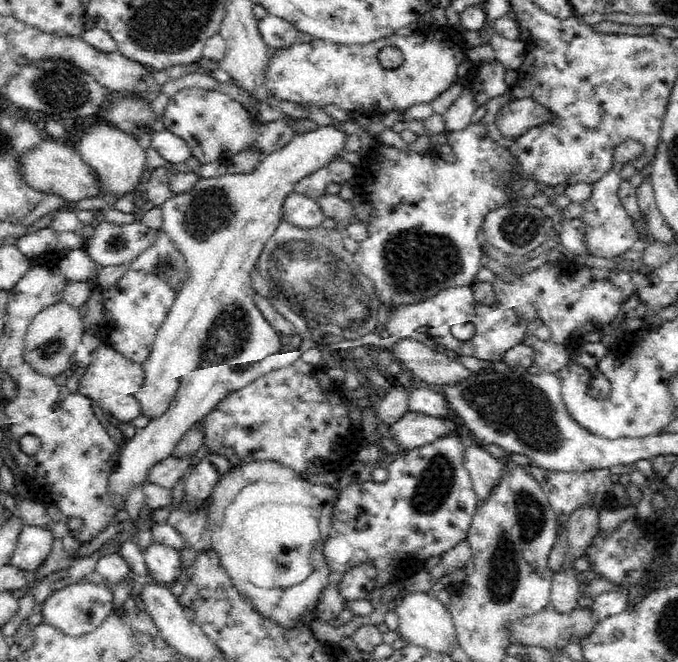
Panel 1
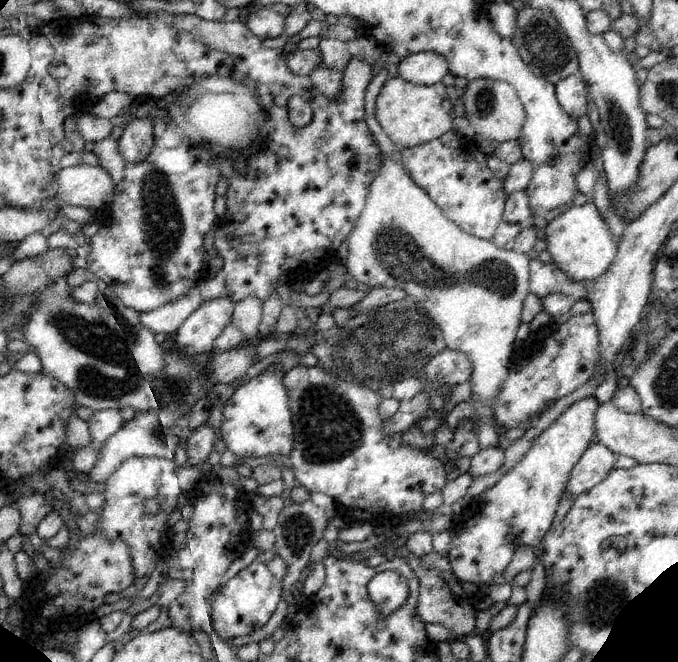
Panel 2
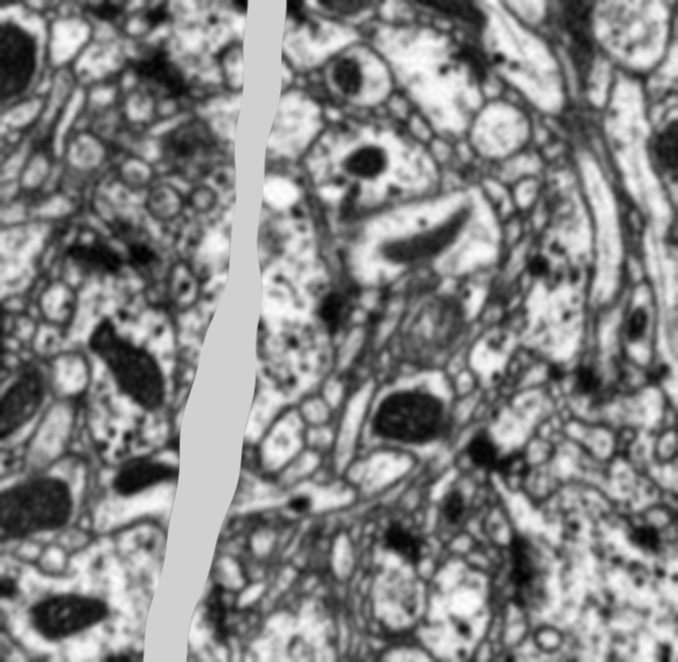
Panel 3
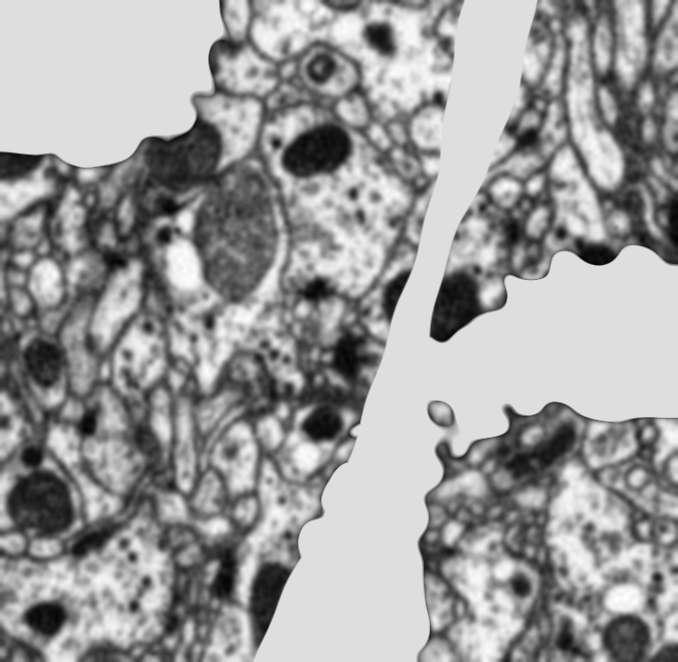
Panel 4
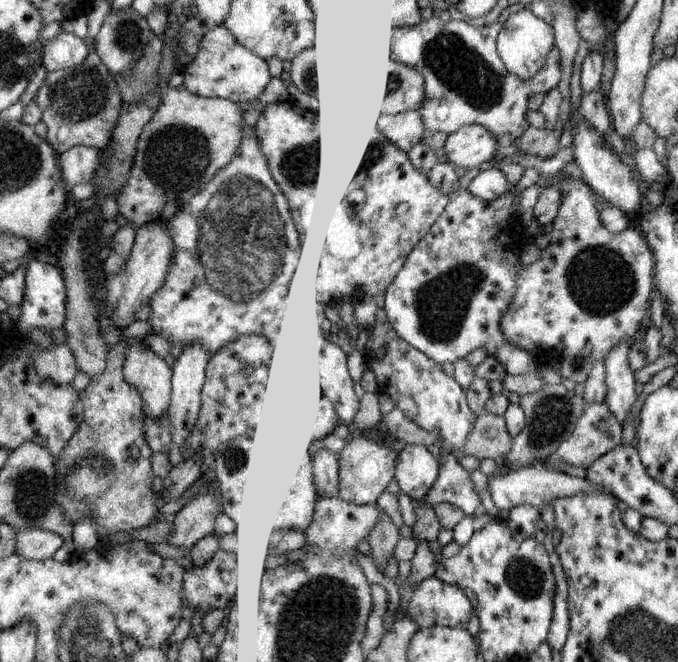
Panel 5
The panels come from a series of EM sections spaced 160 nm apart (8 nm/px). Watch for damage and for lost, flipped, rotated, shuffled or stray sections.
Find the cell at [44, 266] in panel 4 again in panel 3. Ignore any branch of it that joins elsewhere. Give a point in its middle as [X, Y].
[57, 299]

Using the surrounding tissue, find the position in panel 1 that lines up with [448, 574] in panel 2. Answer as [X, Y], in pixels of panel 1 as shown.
[458, 86]

